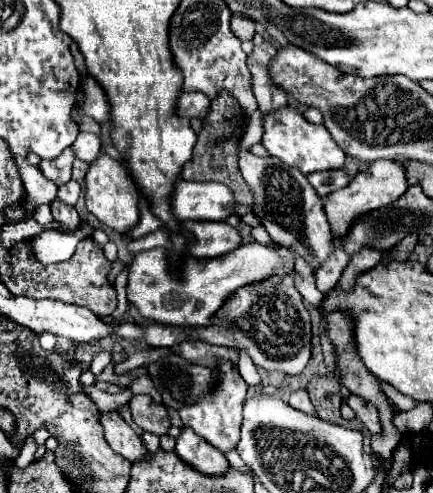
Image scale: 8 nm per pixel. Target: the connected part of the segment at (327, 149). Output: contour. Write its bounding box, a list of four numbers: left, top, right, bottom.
[262,107,346,175]

